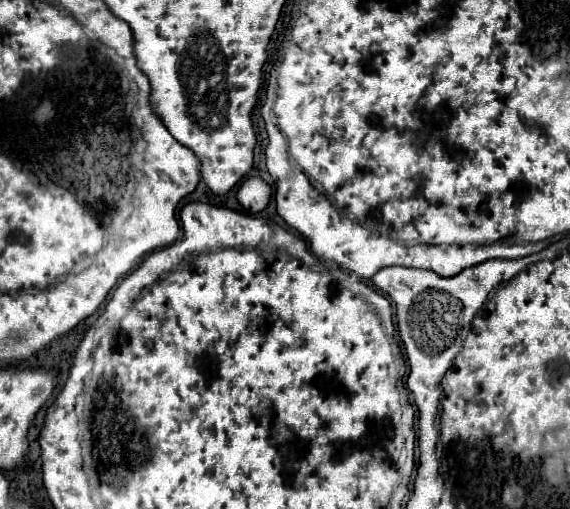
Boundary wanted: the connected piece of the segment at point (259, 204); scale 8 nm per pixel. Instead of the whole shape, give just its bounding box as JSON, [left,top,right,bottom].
[237,177,271,213]

